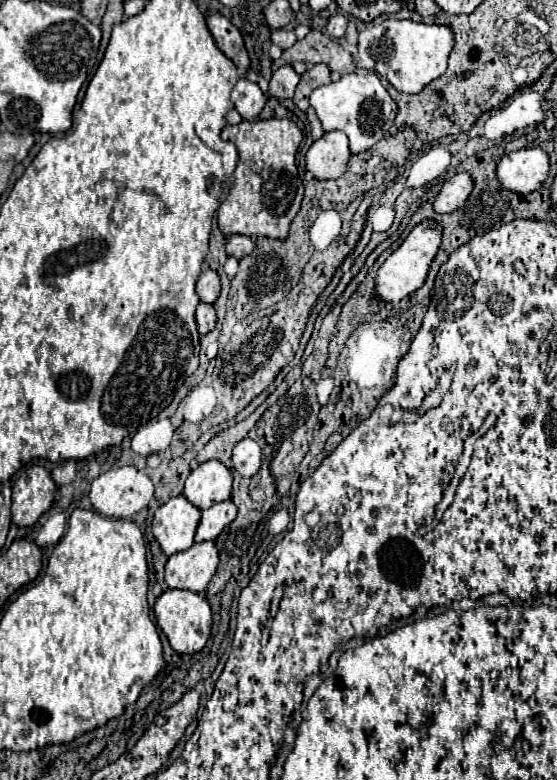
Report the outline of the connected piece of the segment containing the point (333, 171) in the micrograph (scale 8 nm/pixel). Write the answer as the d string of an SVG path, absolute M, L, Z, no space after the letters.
M329 131L309 147L305 167L315 179L339 179L345 173L349 157L351 151L345 133Z

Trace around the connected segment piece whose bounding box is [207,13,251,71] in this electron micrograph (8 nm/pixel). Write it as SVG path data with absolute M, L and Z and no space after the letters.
M207 13L207 25L215 37L217 47L241 69L241 71L249 71L251 61L247 55L247 49L243 45L243 37L239 33L239 29L221 13Z

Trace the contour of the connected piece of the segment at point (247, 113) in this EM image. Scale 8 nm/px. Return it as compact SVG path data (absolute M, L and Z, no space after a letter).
M239 79L237 81L237 85L231 93L231 99L233 99L235 109L239 111L239 115L247 121L255 119L265 105L263 91L259 89L257 83L251 83L249 79Z

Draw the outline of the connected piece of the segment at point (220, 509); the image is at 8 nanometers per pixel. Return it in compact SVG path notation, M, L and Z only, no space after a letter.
M221 501L201 511L201 519L195 531L195 541L199 543L199 541L217 539L217 535L235 519L235 515L237 515L237 507L233 505L233 501Z

